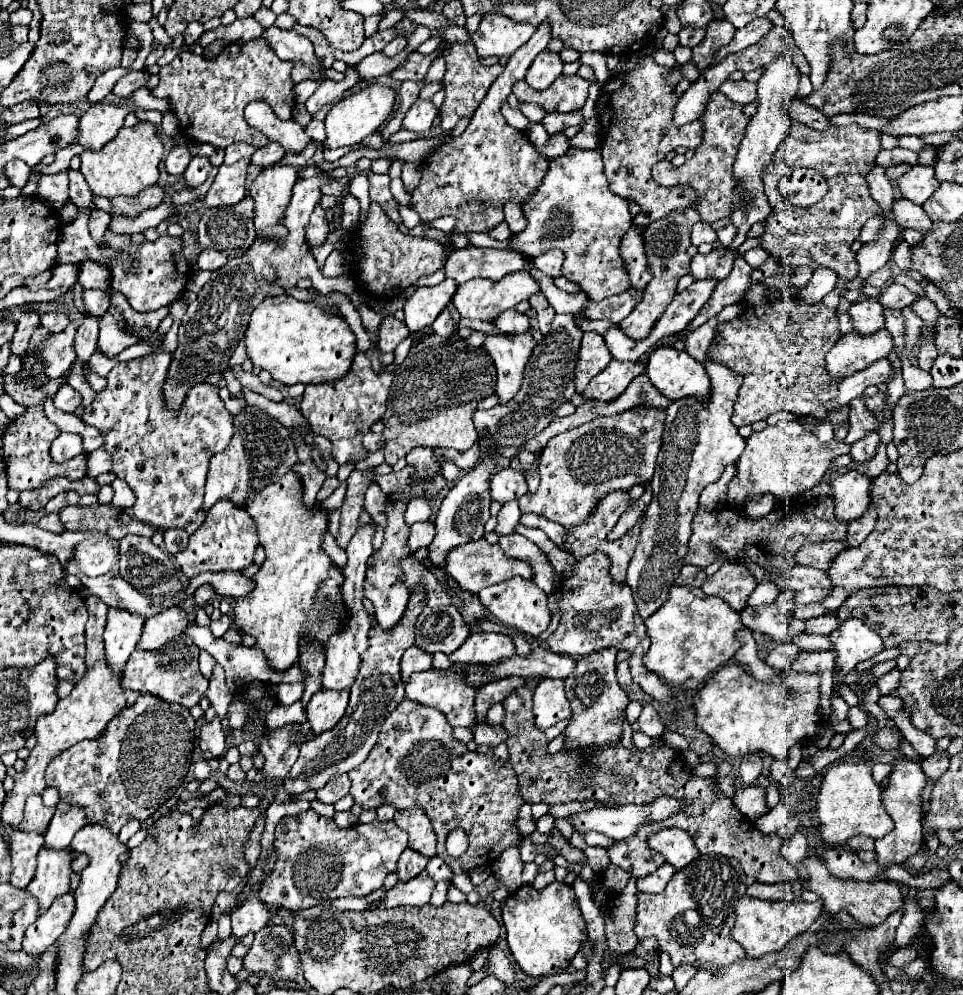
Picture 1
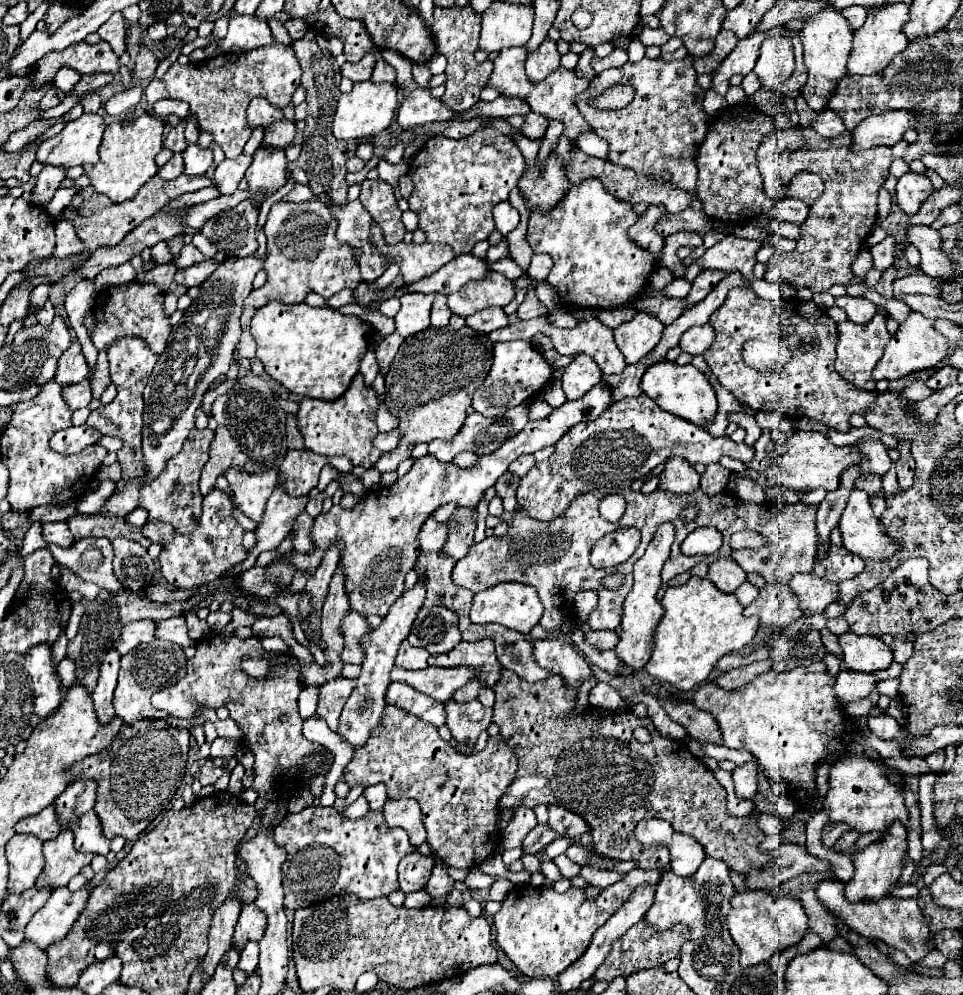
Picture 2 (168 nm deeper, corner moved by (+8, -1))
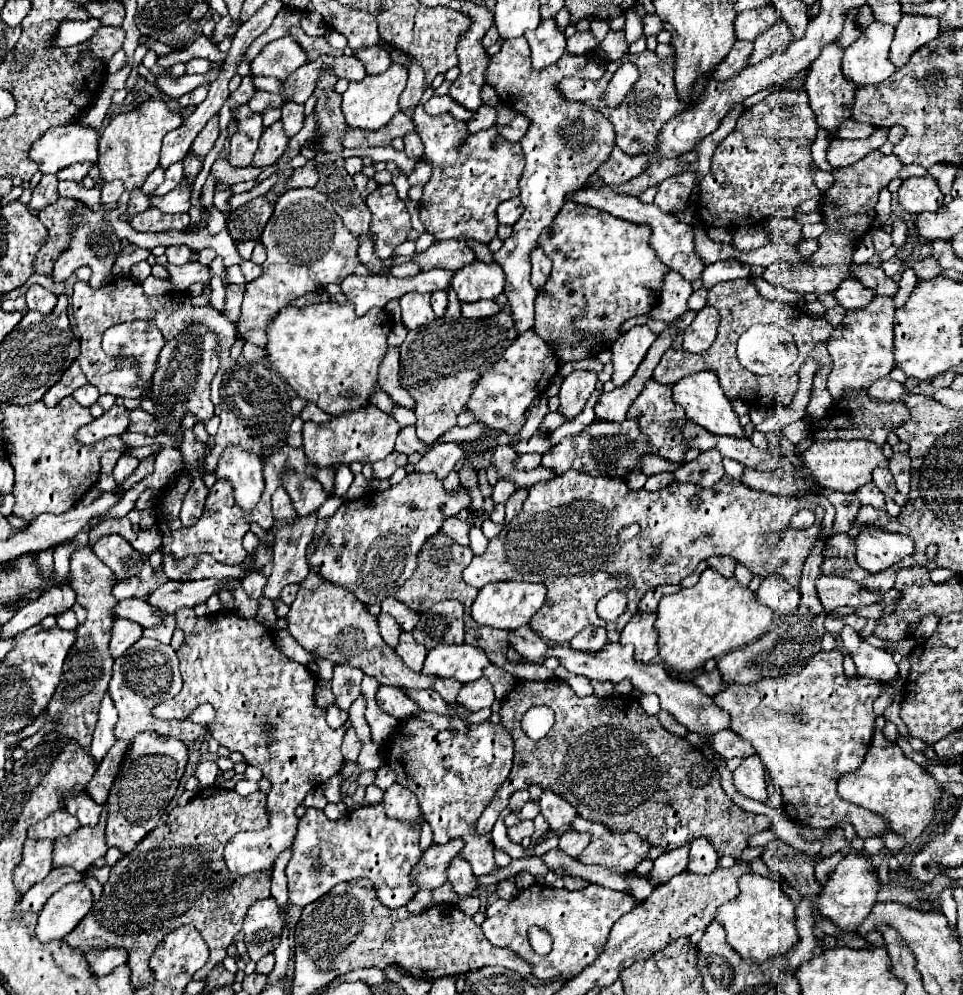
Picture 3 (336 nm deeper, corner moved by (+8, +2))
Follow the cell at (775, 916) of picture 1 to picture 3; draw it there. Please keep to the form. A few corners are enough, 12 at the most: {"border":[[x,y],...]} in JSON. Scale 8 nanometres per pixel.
{"border":[[739,878],[715,920],[757,964],[799,942],[795,904],[775,880]]}

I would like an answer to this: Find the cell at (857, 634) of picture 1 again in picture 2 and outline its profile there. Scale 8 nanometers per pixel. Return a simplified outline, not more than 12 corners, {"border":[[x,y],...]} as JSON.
{"border":[[839,635],[849,671],[873,673],[893,661],[877,637]]}

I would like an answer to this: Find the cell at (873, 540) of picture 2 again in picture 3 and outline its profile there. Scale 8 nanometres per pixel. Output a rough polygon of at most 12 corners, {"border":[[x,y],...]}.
{"border":[[875,524],[855,536],[857,564],[871,574],[915,550],[905,534]]}

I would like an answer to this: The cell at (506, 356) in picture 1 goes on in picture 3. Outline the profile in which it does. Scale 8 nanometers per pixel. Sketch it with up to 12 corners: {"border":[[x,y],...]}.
{"border":[[533,330],[483,374],[477,422],[515,434],[559,358]]}

